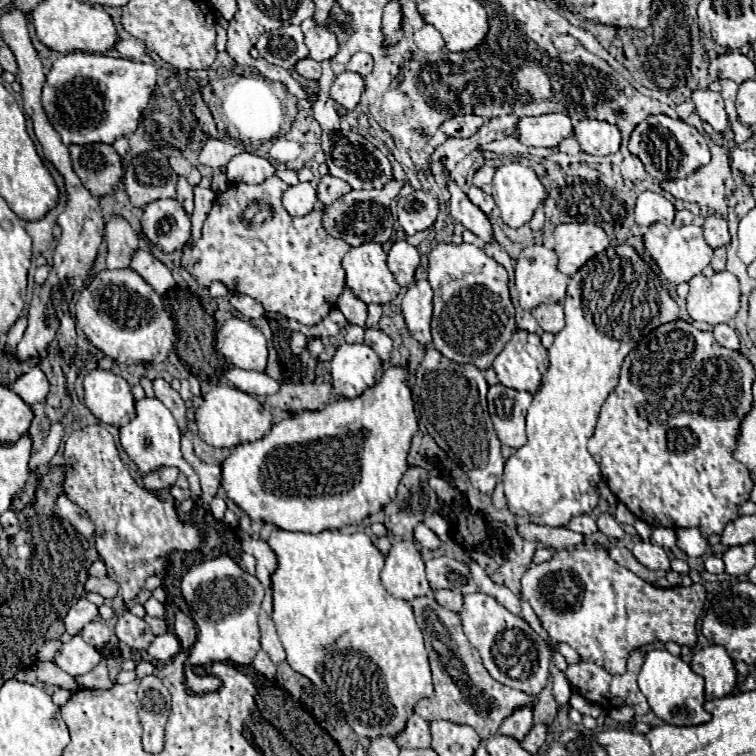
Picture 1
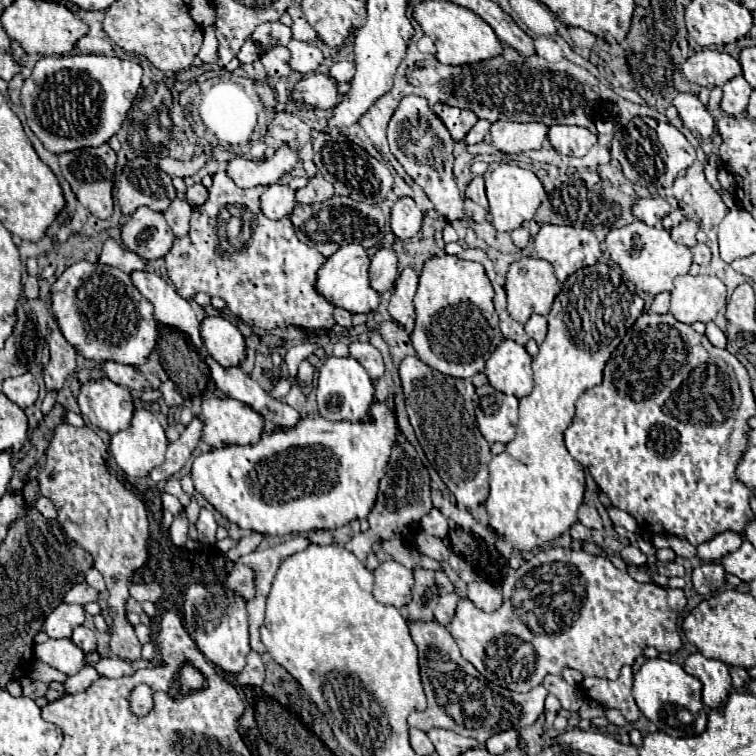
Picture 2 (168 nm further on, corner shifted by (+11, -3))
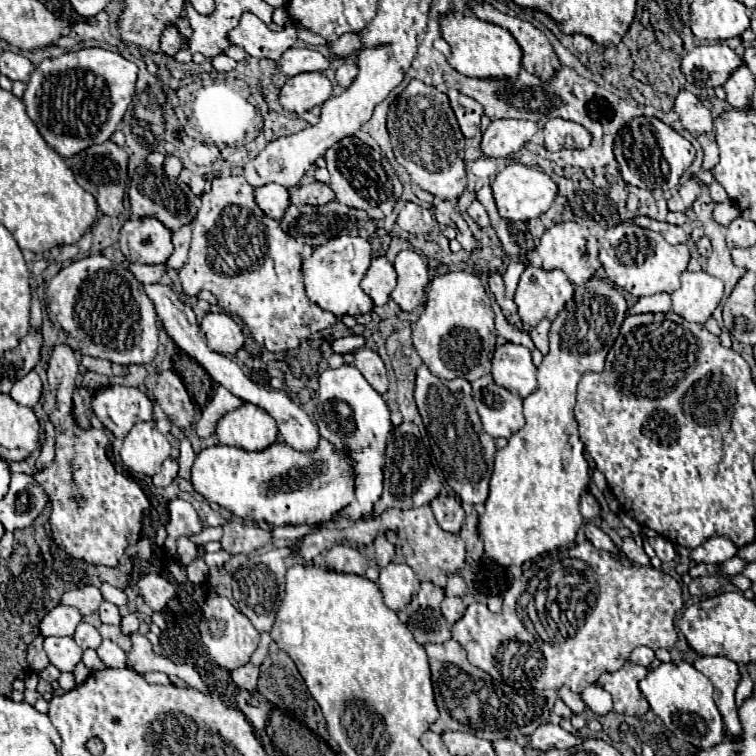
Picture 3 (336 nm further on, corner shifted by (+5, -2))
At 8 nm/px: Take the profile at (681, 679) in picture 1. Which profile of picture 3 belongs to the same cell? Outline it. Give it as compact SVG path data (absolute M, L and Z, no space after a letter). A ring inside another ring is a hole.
M661 663L653 669L643 681L639 681L639 689L647 697L651 709L663 719L665 727L681 741L691 743L697 749L711 749L719 745L725 737L725 725L719 709L713 701L713 685L711 681L699 673L691 663Z

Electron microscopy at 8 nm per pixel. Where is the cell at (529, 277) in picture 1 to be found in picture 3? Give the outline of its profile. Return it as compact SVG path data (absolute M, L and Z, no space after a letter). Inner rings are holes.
M527 267L515 293L519 319L527 327L535 327L541 319L553 321L571 299L573 285L567 275L559 269L545 271L541 267Z

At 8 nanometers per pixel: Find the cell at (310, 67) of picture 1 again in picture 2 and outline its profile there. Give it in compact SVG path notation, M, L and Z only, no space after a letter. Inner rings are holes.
M277 46L277 50L265 50L265 54L261 54L261 62L263 62L267 74L273 78L277 78L277 76L283 78L283 76L293 74L293 70L289 66L289 58L291 58L291 54L283 46Z

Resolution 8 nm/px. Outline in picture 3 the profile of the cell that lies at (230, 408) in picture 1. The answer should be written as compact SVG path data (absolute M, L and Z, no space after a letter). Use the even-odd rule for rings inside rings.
M245 403L239 409L223 415L217 423L221 445L239 447L245 451L263 451L277 441L275 419L261 407Z

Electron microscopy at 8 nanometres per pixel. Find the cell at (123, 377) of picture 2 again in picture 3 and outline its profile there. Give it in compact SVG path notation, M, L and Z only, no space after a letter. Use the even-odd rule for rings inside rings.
M81 357L81 363L85 369L89 371L95 371L99 375L125 375L125 367L121 365L115 365L107 359L95 359L95 357Z

